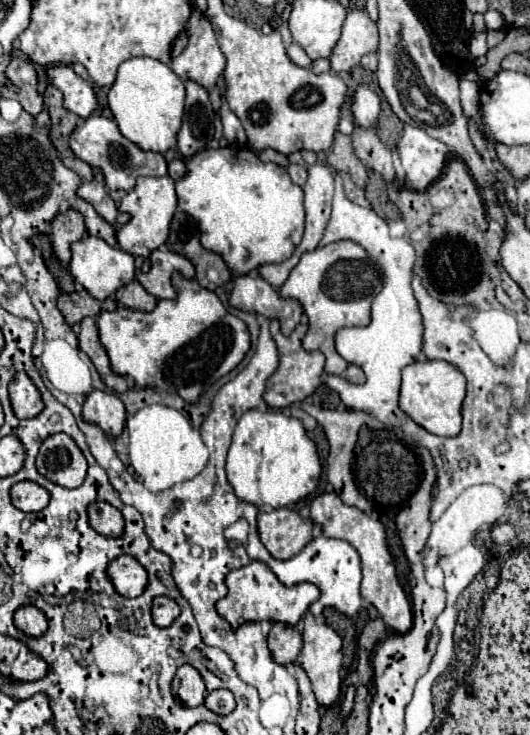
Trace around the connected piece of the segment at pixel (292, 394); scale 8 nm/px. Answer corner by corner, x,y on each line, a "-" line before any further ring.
272,321
270,323
270,331
272,337
278,345
280,351
280,367
276,369
276,373
268,379
266,383
266,393
264,393
264,401
268,403
268,407
274,409
284,409
288,405
292,405
294,401
302,401
304,397
312,395
318,385
322,383
322,373
324,373
324,353
322,351
304,351
302,347
302,339
308,330
307,324
298,325
289,335
282,335
280,331
280,323

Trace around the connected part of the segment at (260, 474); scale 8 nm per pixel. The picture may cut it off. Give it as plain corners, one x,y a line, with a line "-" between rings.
250,409
234,429
226,473
238,499
256,507
286,507
316,489
322,465
316,443
308,437
300,419
286,417
282,411

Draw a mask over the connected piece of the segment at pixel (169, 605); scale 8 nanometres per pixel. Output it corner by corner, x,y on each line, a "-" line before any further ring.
156,597
152,603
152,619
158,627
168,627
180,615
180,607
170,597

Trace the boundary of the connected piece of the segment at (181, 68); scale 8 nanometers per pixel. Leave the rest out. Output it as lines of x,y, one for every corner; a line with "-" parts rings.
192,11
186,29
188,45
172,59
172,71
182,79
196,79
202,87
210,89
216,85
224,71
224,55
218,47
210,19
202,11

